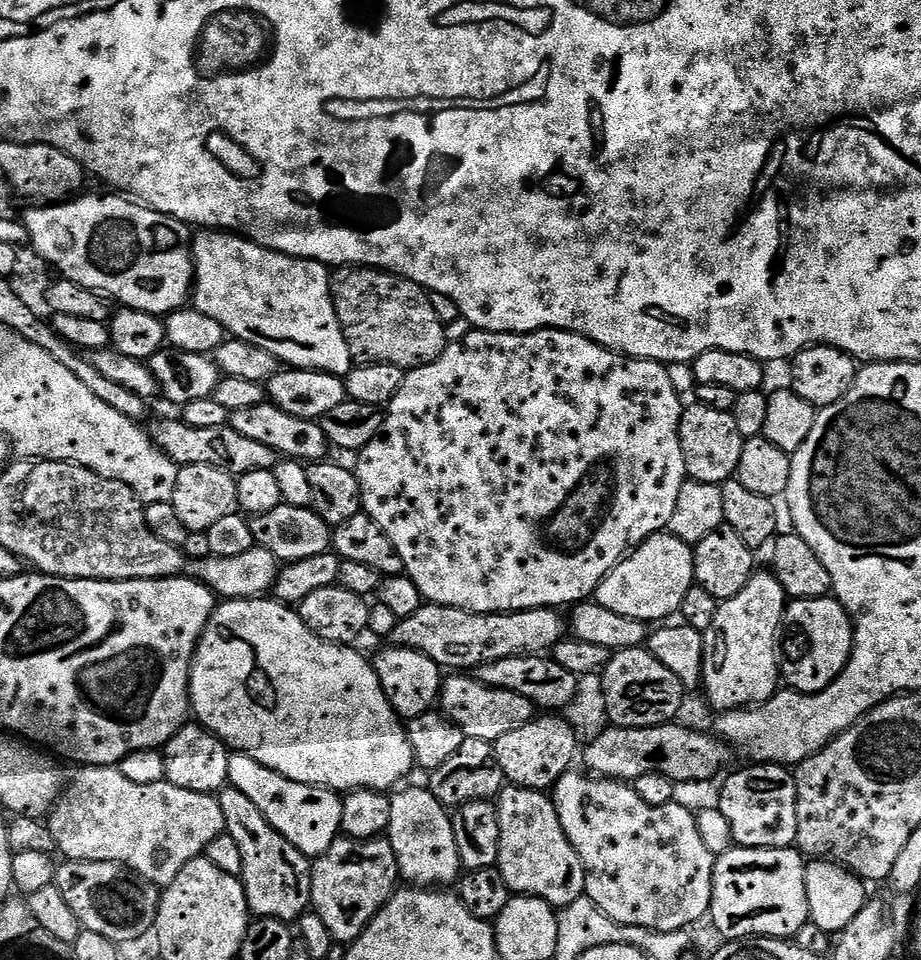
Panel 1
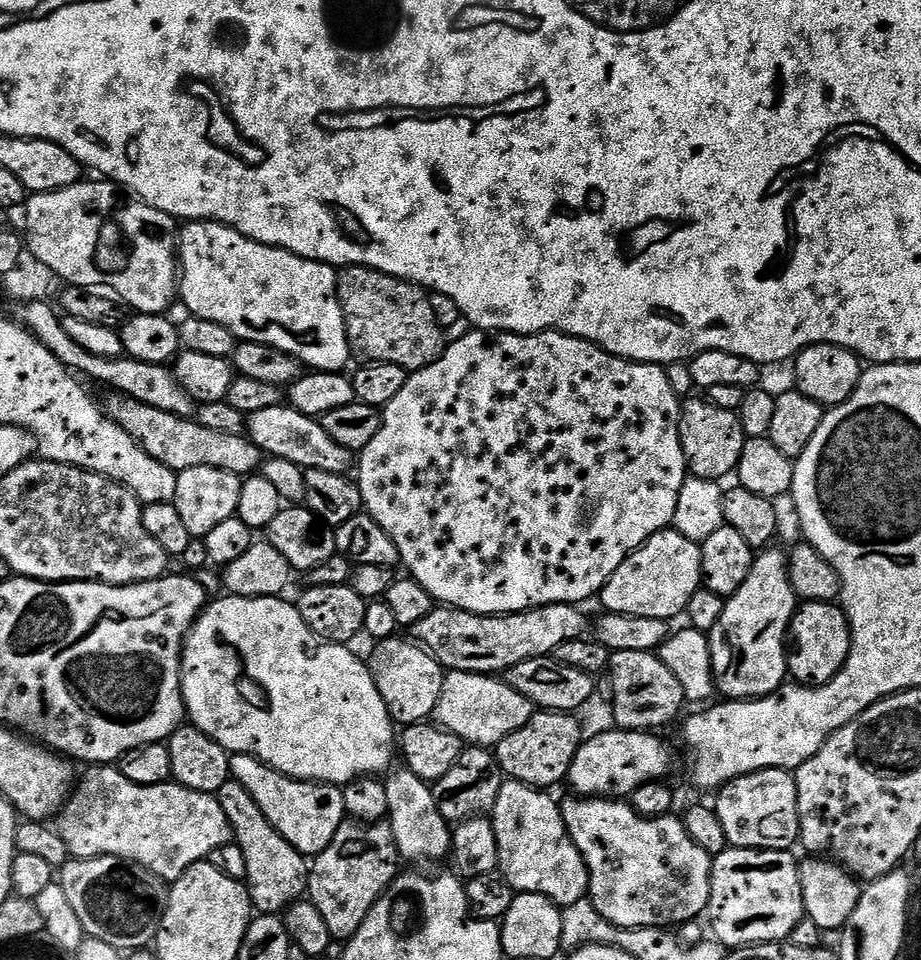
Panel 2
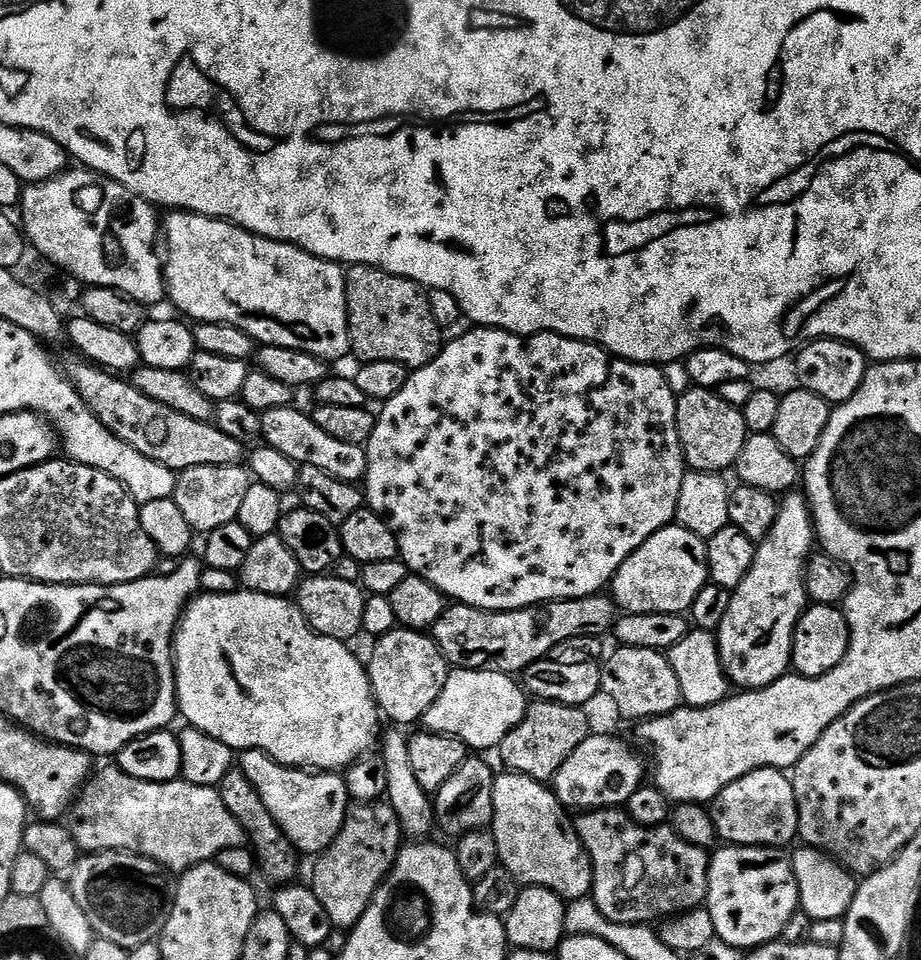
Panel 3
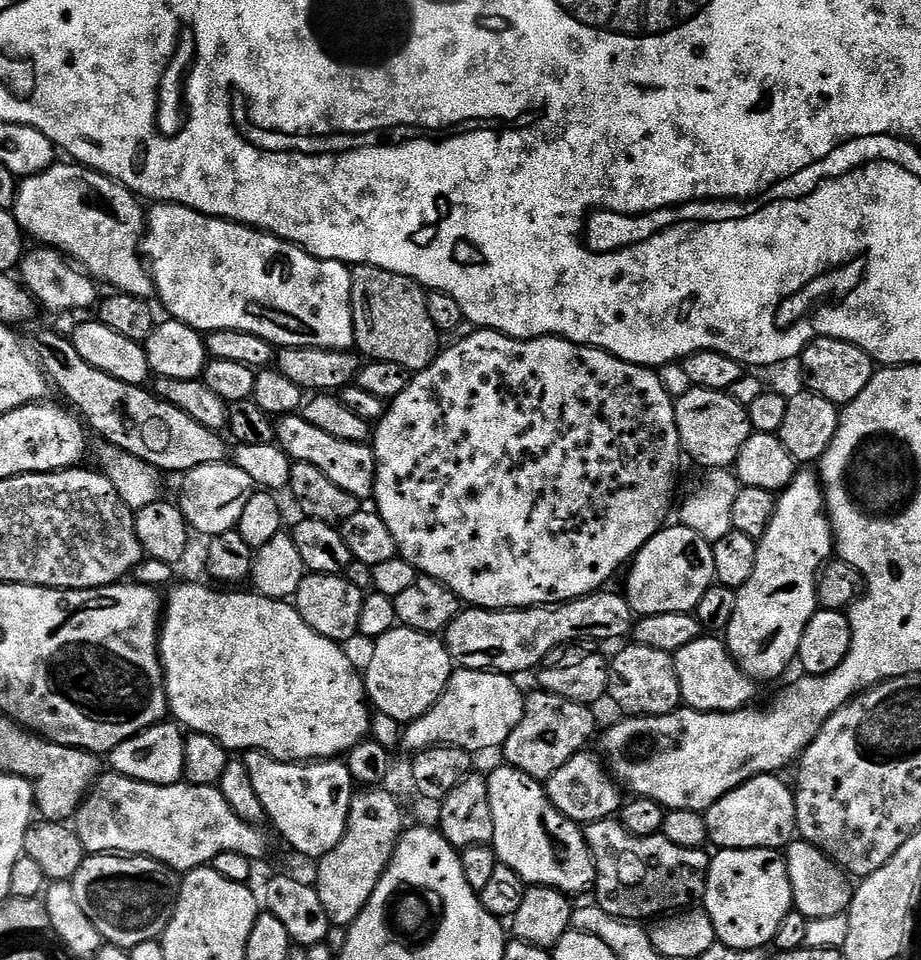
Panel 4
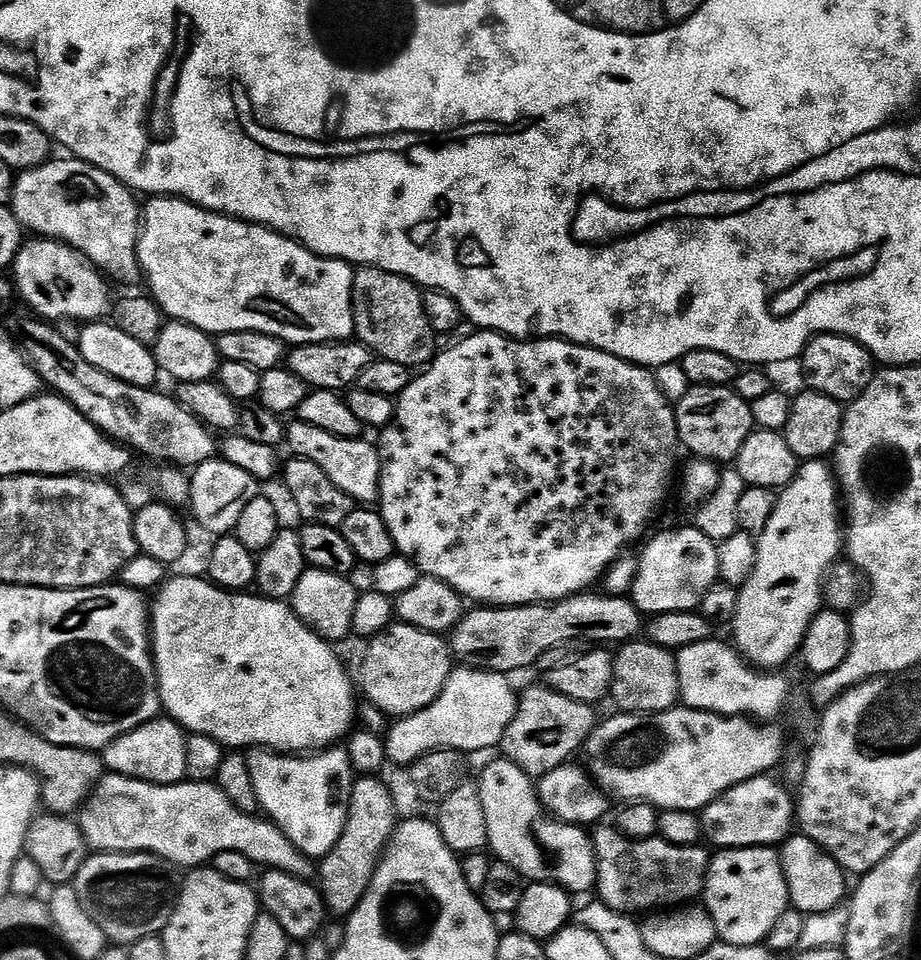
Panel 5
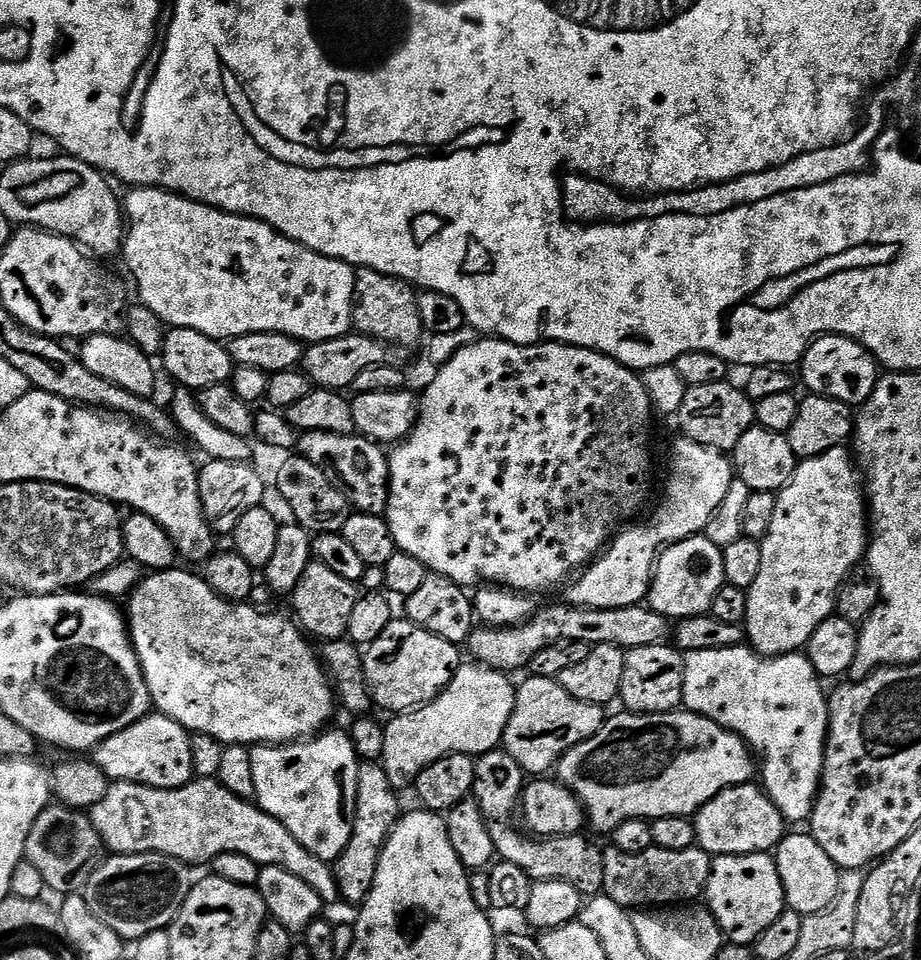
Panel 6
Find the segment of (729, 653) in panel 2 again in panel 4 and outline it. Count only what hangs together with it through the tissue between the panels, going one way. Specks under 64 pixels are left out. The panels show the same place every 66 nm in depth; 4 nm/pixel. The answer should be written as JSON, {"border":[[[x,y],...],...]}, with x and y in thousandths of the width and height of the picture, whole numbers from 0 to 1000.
{"border":[[[870,491],[860,503],[846,514],[843,530],[836,540],[832,556],[826,558],[821,569],[819,594],[812,604],[799,617],[797,640],[788,653],[788,674],[801,695],[815,704],[818,709],[838,708],[856,696],[856,691],[865,686],[869,678],[869,666],[873,653],[888,636],[886,605],[891,592],[899,586],[906,575],[903,547],[899,545],[899,535],[895,523],[893,505],[885,491]]]}

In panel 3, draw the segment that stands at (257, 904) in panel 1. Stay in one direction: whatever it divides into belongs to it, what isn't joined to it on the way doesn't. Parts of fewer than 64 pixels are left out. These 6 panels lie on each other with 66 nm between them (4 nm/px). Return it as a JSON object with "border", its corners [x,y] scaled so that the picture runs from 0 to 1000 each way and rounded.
{"border":[[[253,798],[241,810],[237,824],[245,844],[254,848],[254,856],[263,860],[268,878],[278,893],[281,907],[283,909],[287,907],[288,915],[296,917],[296,922],[307,923],[314,920],[320,914],[317,911],[321,908],[322,884],[313,876],[302,856],[298,856],[293,844],[289,844],[289,840],[284,836],[284,831],[280,831],[280,823],[271,819],[271,810],[267,810],[267,806],[261,803],[260,799]]]}

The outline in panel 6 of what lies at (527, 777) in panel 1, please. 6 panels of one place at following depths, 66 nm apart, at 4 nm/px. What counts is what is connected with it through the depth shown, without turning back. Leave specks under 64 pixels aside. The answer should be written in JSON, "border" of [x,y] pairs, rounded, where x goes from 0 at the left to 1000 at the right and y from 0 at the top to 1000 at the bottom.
{"border":[[[574,703],[573,708],[560,717],[558,740],[554,744],[554,752],[547,761],[546,782],[552,783],[554,790],[558,790],[558,794],[562,794],[562,798],[574,809],[590,809],[592,806],[598,805],[595,804],[598,800],[600,803],[607,797],[609,790],[620,779],[645,769],[645,765],[649,765],[649,760],[654,760],[658,749],[658,743],[656,742],[657,739],[650,733],[632,731],[628,727],[623,727],[608,714],[607,707]]]}

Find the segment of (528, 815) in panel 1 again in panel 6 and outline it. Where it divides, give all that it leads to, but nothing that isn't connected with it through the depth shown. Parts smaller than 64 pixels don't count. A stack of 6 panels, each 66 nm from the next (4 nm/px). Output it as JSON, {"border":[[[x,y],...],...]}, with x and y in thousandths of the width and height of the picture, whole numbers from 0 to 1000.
{"border":[[[535,781],[526,784],[524,788],[517,792],[517,820],[515,822],[515,831],[521,836],[523,848],[534,857],[534,872],[536,873],[536,881],[539,890],[543,896],[553,896],[558,898],[558,902],[567,902],[567,906],[571,906],[571,910],[579,919],[587,917],[609,917],[610,919],[619,919],[631,931],[642,935],[648,931],[656,929],[656,888],[647,884],[641,876],[634,875],[633,870],[629,871],[610,871],[607,873],[579,873],[577,870],[570,869],[568,866],[559,867],[552,858],[543,858],[546,854],[552,854],[556,850],[556,845],[561,845],[562,839],[566,836],[571,820],[571,806],[562,798],[562,794],[558,794],[558,790],[554,790],[554,785],[546,781]]]}

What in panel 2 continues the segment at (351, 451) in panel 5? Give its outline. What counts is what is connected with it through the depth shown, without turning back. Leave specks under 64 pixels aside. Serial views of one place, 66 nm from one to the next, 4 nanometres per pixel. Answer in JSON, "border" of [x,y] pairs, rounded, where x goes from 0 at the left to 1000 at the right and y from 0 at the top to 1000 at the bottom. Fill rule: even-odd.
{"border":[[[293,423],[293,427],[279,427],[267,435],[267,453],[291,475],[311,477],[325,488],[358,490],[358,494],[378,494],[384,488],[384,473],[376,465],[367,465],[354,448],[350,448],[346,436],[328,431],[324,426],[309,423]],[[382,488],[382,489],[381,489]]]}

